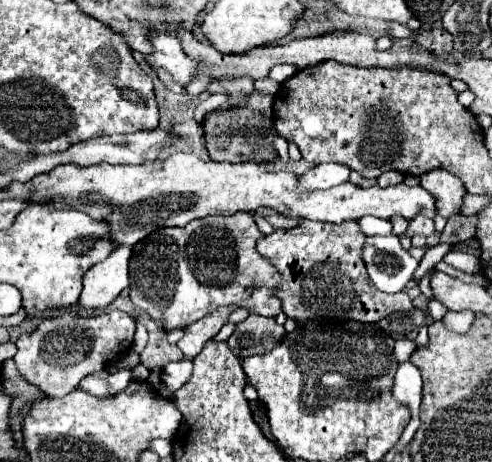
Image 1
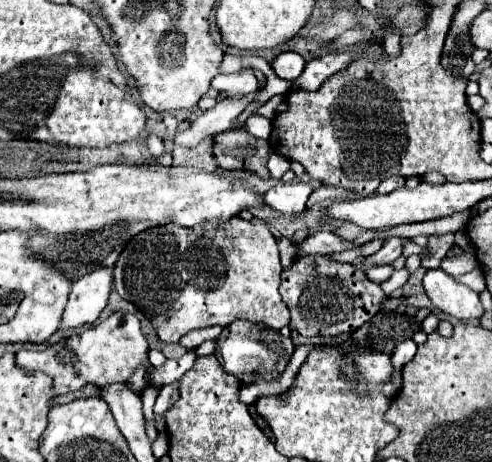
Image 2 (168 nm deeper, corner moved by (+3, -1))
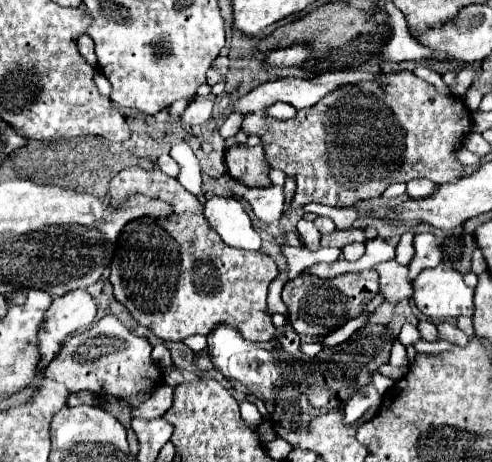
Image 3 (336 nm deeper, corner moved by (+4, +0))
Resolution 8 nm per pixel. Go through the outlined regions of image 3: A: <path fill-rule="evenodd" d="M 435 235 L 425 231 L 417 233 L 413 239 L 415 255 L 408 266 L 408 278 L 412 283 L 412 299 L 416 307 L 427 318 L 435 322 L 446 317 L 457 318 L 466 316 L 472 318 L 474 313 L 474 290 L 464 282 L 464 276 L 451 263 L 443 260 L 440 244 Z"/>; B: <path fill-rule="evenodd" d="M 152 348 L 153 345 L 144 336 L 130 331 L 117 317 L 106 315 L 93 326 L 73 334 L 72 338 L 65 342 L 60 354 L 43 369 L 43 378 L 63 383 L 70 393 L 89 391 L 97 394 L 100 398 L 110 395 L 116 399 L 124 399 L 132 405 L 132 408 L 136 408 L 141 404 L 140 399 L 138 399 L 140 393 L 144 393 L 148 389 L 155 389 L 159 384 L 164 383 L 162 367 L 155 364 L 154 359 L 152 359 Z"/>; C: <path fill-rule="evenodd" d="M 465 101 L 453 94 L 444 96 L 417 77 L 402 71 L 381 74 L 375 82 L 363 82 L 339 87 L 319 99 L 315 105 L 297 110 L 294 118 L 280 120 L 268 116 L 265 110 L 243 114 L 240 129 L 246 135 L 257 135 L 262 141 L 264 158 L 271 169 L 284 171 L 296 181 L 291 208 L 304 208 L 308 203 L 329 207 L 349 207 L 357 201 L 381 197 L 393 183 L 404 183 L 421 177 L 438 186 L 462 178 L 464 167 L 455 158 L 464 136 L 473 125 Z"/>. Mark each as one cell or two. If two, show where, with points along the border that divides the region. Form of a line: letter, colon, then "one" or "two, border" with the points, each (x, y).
A: two, border (443, 261), (436, 266), (425, 268), (411, 280)
B: one
C: one

